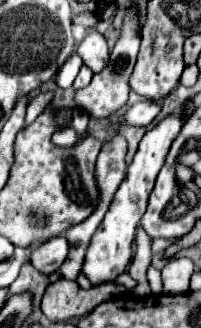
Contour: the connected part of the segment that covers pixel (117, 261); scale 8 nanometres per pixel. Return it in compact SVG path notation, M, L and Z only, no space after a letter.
M171 113L165 119L161 119L157 123L157 127L153 127L151 131L147 131L139 143L139 149L127 169L127 177L121 181L119 189L115 191L115 197L109 205L109 211L105 215L105 219L101 221L101 225L97 227L89 247L87 247L87 255L83 261L83 275L91 281L91 285L101 285L101 283L109 283L115 281L129 265L131 255L133 255L133 239L135 239L135 229L145 213L147 207L147 197L155 185L155 177L161 171L165 157L169 153L171 143L175 141L175 137L179 135L183 123L185 123L183 113Z

